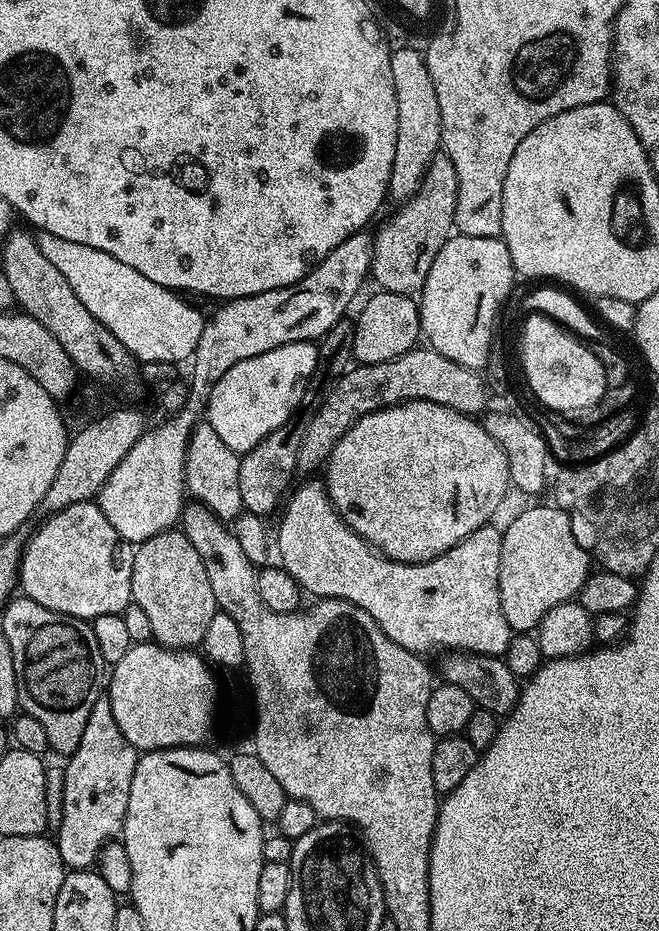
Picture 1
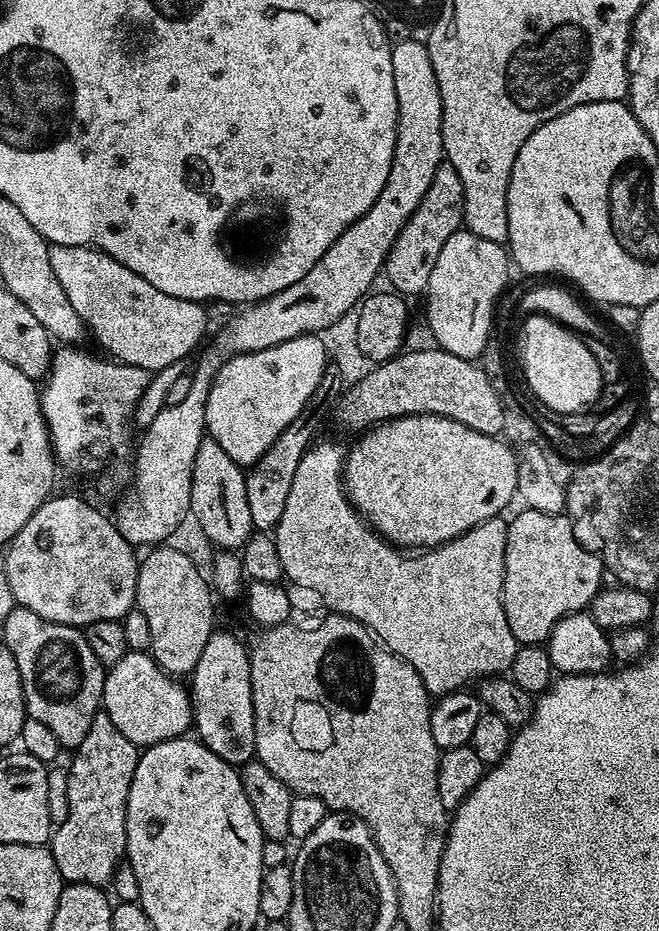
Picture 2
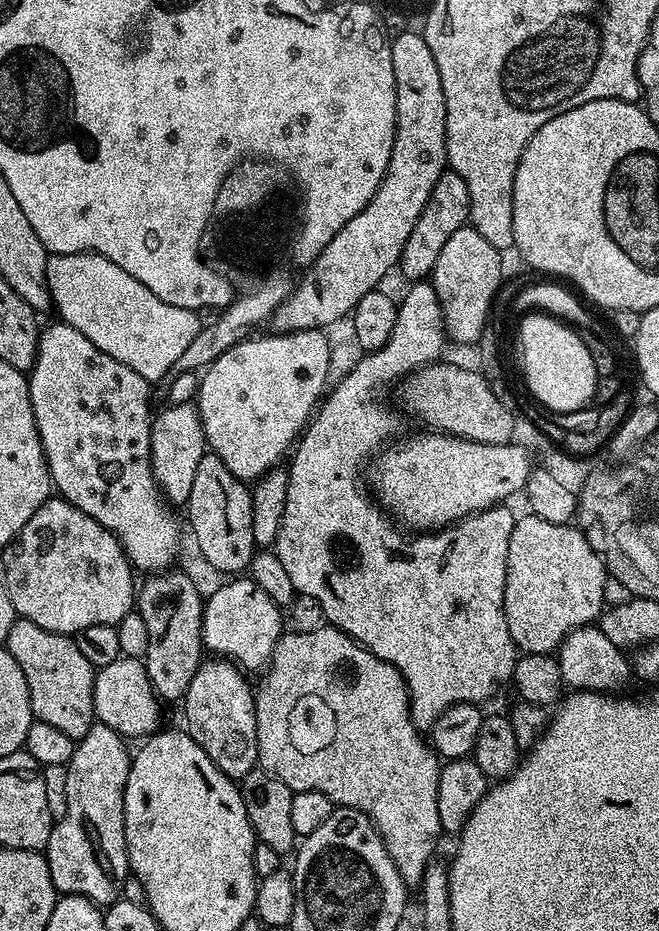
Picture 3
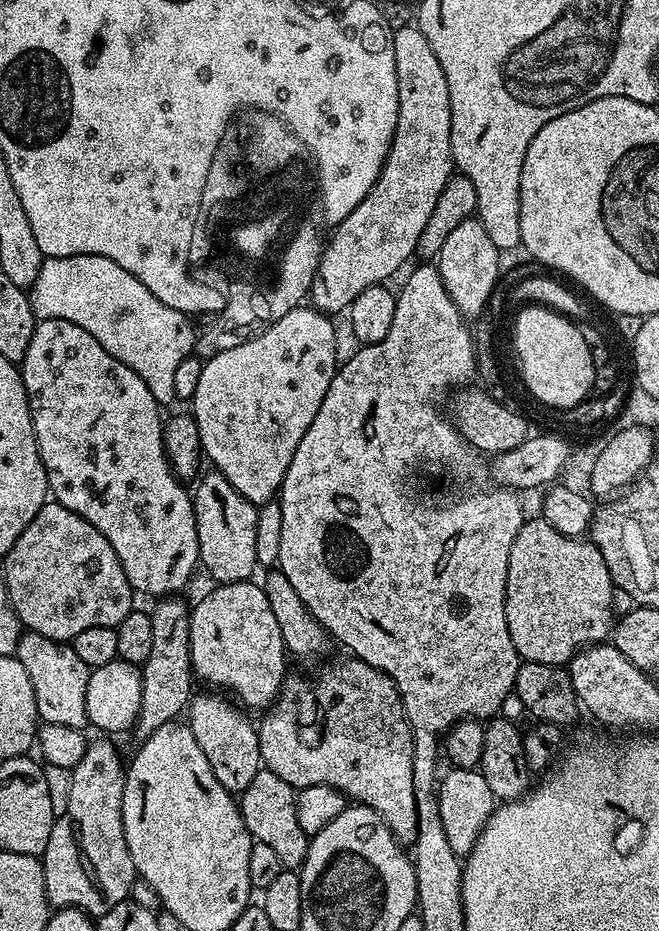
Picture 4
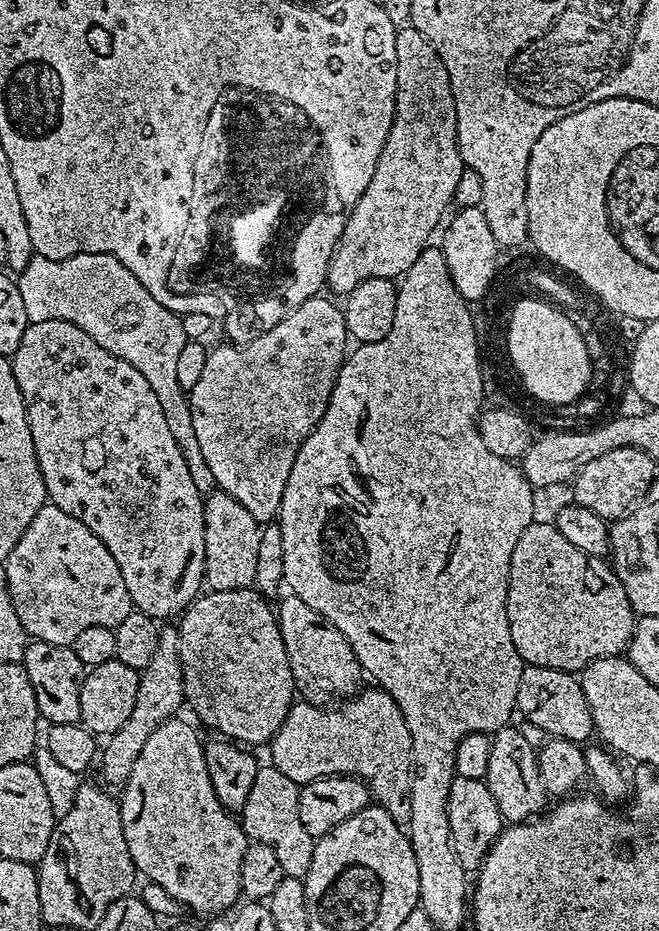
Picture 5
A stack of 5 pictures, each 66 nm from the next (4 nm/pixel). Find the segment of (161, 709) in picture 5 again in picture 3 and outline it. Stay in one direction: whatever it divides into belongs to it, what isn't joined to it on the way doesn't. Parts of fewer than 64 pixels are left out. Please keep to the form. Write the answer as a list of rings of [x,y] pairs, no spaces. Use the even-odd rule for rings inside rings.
[[[165,570],[149,575],[148,580],[138,588],[138,610],[142,614],[142,622],[146,622],[146,630],[150,634],[150,646],[144,655],[144,668],[161,701],[176,700],[183,701],[190,682],[198,670],[201,660],[206,656],[206,645],[204,643],[204,631],[202,630],[202,614],[204,613],[205,597],[200,596],[196,584],[184,572],[177,570]]]

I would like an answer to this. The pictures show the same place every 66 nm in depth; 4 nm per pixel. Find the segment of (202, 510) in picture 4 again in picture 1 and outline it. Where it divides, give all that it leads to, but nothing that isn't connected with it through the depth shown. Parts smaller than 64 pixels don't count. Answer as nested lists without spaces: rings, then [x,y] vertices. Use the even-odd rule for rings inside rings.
[[[207,422],[197,424],[186,446],[184,482],[186,492],[195,503],[210,509],[222,521],[232,522],[244,511],[242,493],[238,490],[238,466],[241,453],[230,450],[226,442]]]

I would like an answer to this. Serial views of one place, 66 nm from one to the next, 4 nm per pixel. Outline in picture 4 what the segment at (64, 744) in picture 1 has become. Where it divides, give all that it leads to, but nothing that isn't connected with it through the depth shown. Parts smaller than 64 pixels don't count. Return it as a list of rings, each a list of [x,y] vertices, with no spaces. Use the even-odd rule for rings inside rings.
[[[25,631],[21,635],[15,653],[22,666],[26,666],[26,674],[30,674],[30,686],[34,686],[34,698],[36,699],[37,717],[45,724],[57,724],[58,726],[74,726],[83,729],[88,724],[86,714],[86,682],[89,669],[78,654],[74,654],[71,643],[51,640],[37,632]]]

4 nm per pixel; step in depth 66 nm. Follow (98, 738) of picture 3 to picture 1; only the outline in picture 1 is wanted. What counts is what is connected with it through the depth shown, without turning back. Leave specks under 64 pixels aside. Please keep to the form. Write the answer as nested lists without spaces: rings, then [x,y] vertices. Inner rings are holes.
[[[100,695],[98,702],[94,702],[94,710],[90,710],[78,750],[74,750],[63,765],[62,822],[55,829],[54,839],[65,869],[91,869],[109,841],[115,841],[121,835],[137,759],[138,749],[126,742],[126,734],[118,730],[107,695]]]

